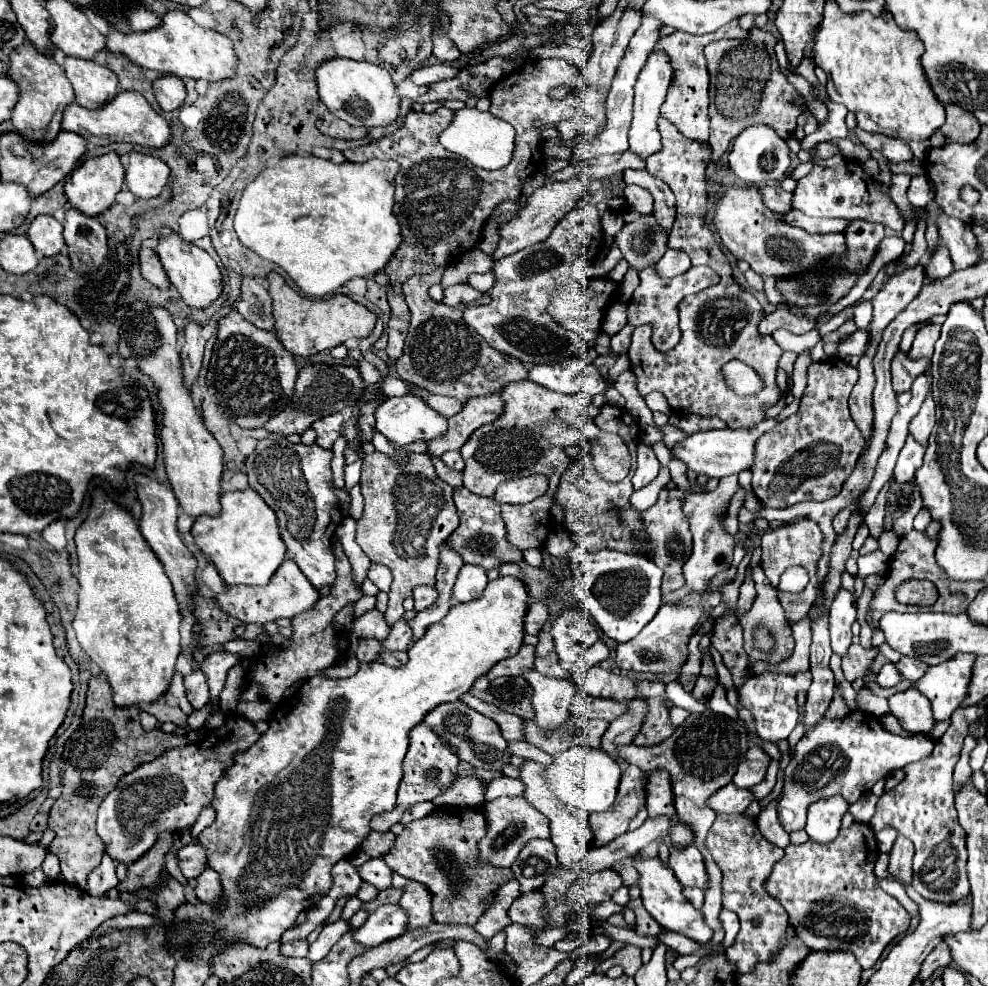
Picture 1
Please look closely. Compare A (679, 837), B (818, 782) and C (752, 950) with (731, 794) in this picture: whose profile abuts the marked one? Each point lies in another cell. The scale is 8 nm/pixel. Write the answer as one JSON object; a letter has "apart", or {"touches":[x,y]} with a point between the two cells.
{"A":"apart","B":"apart","C":{"touches":[731,813]}}

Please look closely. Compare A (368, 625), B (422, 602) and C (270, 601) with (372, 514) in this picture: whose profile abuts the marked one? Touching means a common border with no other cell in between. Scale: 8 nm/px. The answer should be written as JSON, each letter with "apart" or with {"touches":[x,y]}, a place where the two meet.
{"A":{"touches":[385,620]},"B":{"touches":[422,585]},"C":"apart"}

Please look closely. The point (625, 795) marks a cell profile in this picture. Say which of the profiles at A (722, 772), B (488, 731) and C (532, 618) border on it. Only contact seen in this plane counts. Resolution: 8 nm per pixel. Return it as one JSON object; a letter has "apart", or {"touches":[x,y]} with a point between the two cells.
{"A":{"touches":[637,767]},"B":"apart","C":"apart"}

